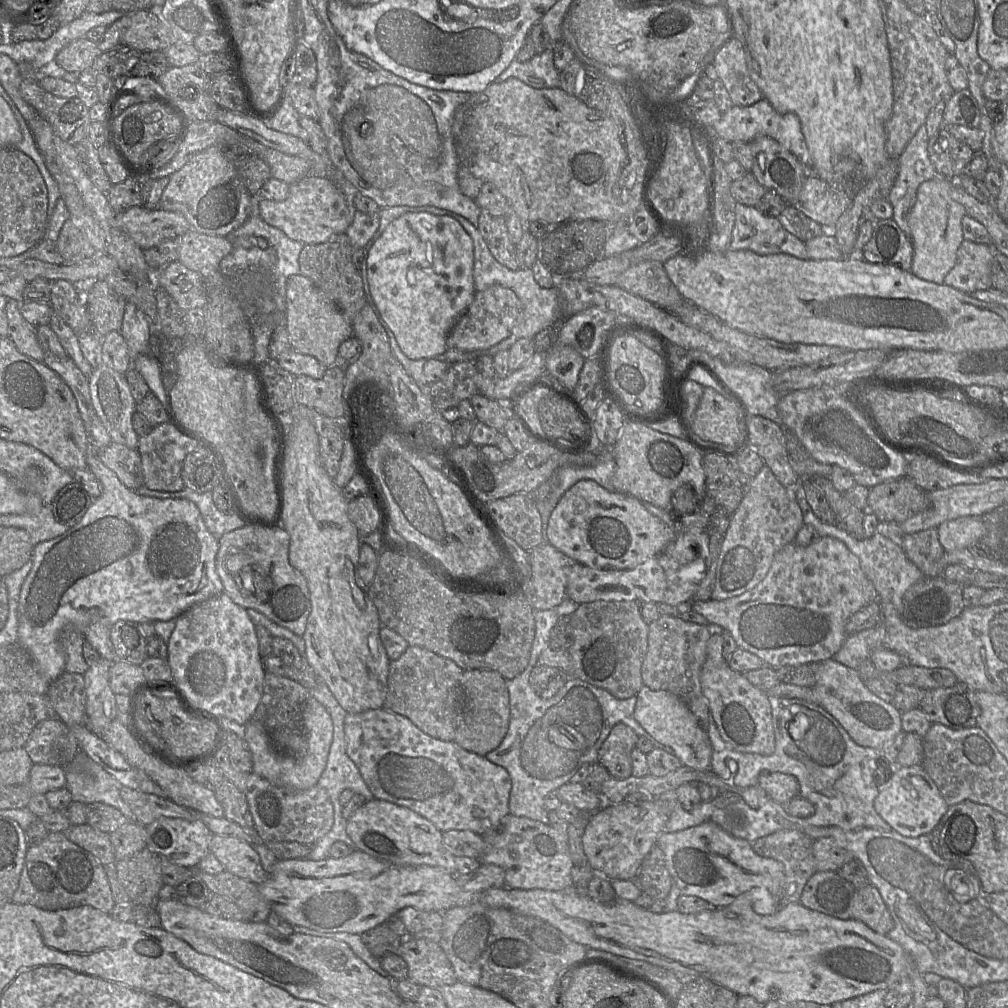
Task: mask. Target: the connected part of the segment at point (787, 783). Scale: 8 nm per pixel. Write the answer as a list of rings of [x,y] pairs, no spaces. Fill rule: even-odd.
[[[762,771],[758,778],[758,786],[775,802],[786,805],[799,796],[800,784],[798,779],[790,774]]]

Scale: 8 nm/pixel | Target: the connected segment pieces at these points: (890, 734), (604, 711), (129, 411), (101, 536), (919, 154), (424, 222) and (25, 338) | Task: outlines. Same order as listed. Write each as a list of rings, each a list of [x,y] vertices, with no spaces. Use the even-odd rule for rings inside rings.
[[[834,659],[812,664],[816,683],[813,686],[817,704],[829,712],[862,747],[883,750],[902,731],[902,712],[893,703],[873,694],[860,677],[857,669]]]
[[[565,598],[554,609],[535,611],[535,636],[527,667],[513,679],[506,679],[509,692],[510,721],[500,745],[484,757],[506,769],[511,779],[509,814],[527,817],[549,825],[545,798],[560,786],[569,783],[584,764],[598,763],[598,751],[617,723],[628,725],[638,736],[645,737],[656,749],[673,754],[673,750],[657,742],[634,719],[636,696],[618,699],[603,688],[578,677],[570,676],[566,684],[550,699],[539,697],[529,682],[529,676],[542,651],[550,642],[550,633],[559,617],[572,615],[579,607]]]
[[[102,364],[93,369],[88,381],[95,413],[107,430],[111,441],[137,449],[139,436],[132,426],[132,415],[136,411],[137,403],[131,395],[125,374],[121,374]]]
[[[92,452],[88,453],[87,468],[95,475],[102,486],[100,497],[93,500],[82,519],[68,531],[52,540],[35,545],[32,552],[32,568],[24,580],[18,602],[18,643],[30,654],[38,673],[51,683],[65,671],[65,653],[60,643],[61,632],[65,628],[75,628],[83,635],[87,627],[95,622],[115,624],[117,621],[131,621],[136,624],[144,622],[169,621],[178,618],[182,613],[197,603],[205,601],[224,591],[222,582],[217,575],[215,558],[218,552],[218,539],[206,528],[197,506],[182,498],[155,498],[142,496],[128,489]]]
[[[924,123],[919,127],[902,154],[898,157],[898,176],[888,196],[888,200],[893,206],[893,220],[910,239],[911,231],[908,225],[908,216],[916,202],[917,189],[921,183],[939,176],[929,158],[928,142],[929,137]]]
[[[427,212],[406,213],[390,222],[366,254],[369,304],[385,332],[390,331],[403,354],[411,360],[431,359],[448,348],[446,339],[475,296],[474,253],[470,236],[449,216]]]
[[[9,299],[4,311],[7,317],[8,337],[17,350],[35,361],[43,362],[45,351],[37,339],[36,328],[23,318],[20,302]]]

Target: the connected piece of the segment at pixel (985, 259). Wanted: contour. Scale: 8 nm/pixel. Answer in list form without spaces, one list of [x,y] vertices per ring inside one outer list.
[[[964,239],[957,250],[956,264],[943,284],[966,293],[991,288],[995,265],[995,251],[991,245]]]

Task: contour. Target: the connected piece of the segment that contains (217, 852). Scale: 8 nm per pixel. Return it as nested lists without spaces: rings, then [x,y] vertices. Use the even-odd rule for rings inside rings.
[[[213,834],[209,850],[223,865],[225,871],[242,879],[259,885],[269,876],[263,869],[254,846],[243,840],[232,836]]]

